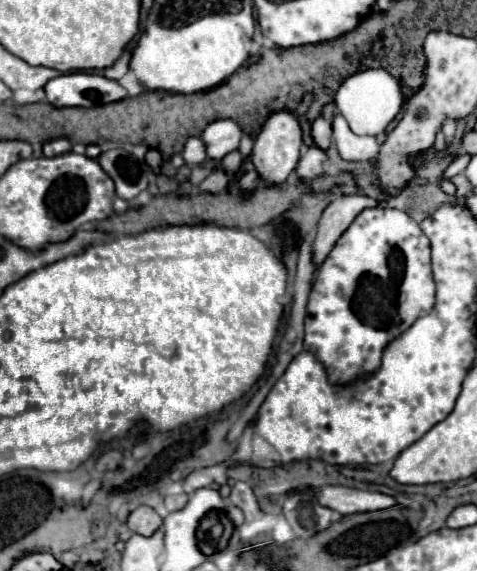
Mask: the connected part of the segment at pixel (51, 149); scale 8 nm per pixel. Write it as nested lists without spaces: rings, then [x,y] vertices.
[[[65,137],[51,139],[51,141],[43,143],[43,155],[45,157],[55,157],[55,155],[61,155],[61,153],[67,153],[67,151],[71,151],[71,141],[65,139]]]

